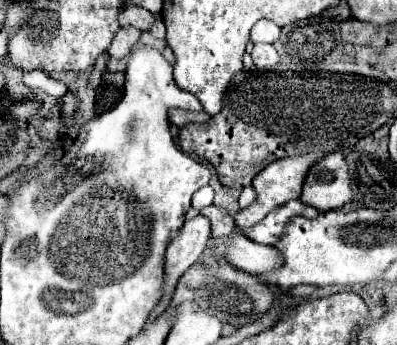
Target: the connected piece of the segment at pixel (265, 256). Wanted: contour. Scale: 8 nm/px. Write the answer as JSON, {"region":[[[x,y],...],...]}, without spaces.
{"region":[[[243,232],[225,238],[225,256],[235,268],[249,274],[265,274],[265,270],[277,270],[277,266],[281,266],[281,254],[277,254],[277,248],[261,246],[251,238],[245,238]]]}

